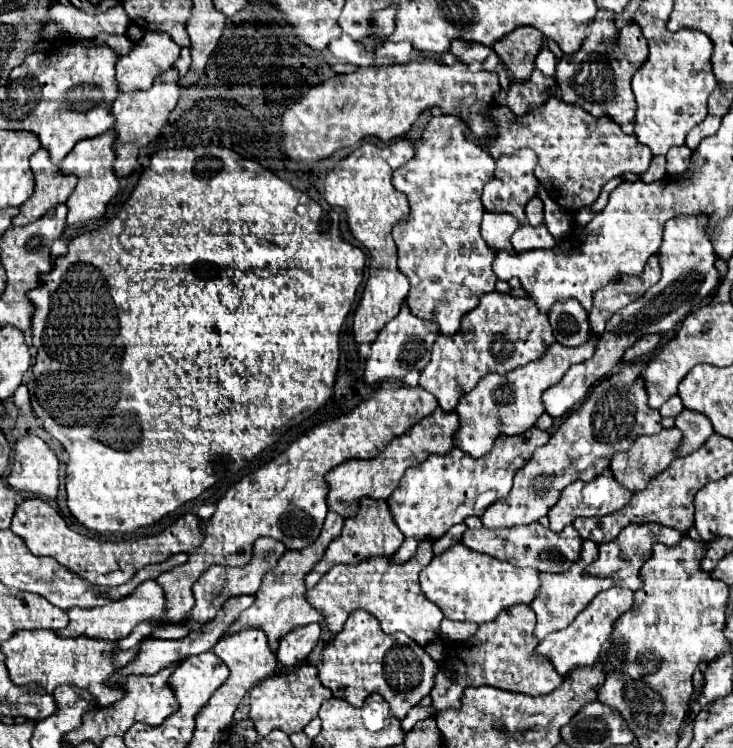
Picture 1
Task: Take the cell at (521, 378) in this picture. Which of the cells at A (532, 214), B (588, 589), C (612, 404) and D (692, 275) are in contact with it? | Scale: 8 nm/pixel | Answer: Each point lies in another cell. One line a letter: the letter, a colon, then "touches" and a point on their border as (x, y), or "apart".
A: apart
B: apart
C: apart
D: touches (566, 372)

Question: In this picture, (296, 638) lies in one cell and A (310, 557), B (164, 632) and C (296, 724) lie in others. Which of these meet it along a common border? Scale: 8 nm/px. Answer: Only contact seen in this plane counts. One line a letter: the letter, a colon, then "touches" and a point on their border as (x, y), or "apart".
A: touches (295, 627)
B: apart
C: touches (294, 666)

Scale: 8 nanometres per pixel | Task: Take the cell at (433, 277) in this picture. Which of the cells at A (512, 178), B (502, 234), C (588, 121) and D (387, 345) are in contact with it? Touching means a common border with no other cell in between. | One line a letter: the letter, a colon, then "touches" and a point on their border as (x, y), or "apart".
A: touches (484, 186)
B: touches (487, 243)
C: touches (486, 150)
D: touches (421, 317)

